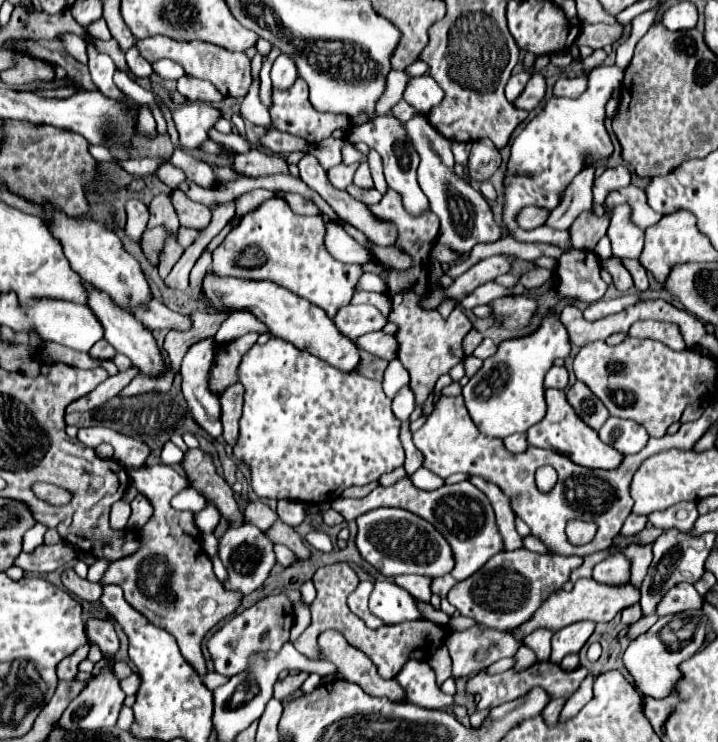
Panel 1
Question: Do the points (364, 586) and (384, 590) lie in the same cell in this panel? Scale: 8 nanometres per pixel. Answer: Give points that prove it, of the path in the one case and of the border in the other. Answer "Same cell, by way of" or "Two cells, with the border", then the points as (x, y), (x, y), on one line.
Two cells, with the border (374, 581), (374, 589), (368, 602), (369, 609), (373, 615), (383, 620), (384, 624)

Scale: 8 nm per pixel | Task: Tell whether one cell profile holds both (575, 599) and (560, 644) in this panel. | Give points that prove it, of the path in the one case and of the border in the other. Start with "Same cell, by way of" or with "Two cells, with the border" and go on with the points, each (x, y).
Two cells, with the border (553, 633), (560, 631), (561, 629), (563, 629), (563, 627), (568, 627), (573, 623), (578, 623), (579, 621), (590, 621), (596, 623), (597, 625)

